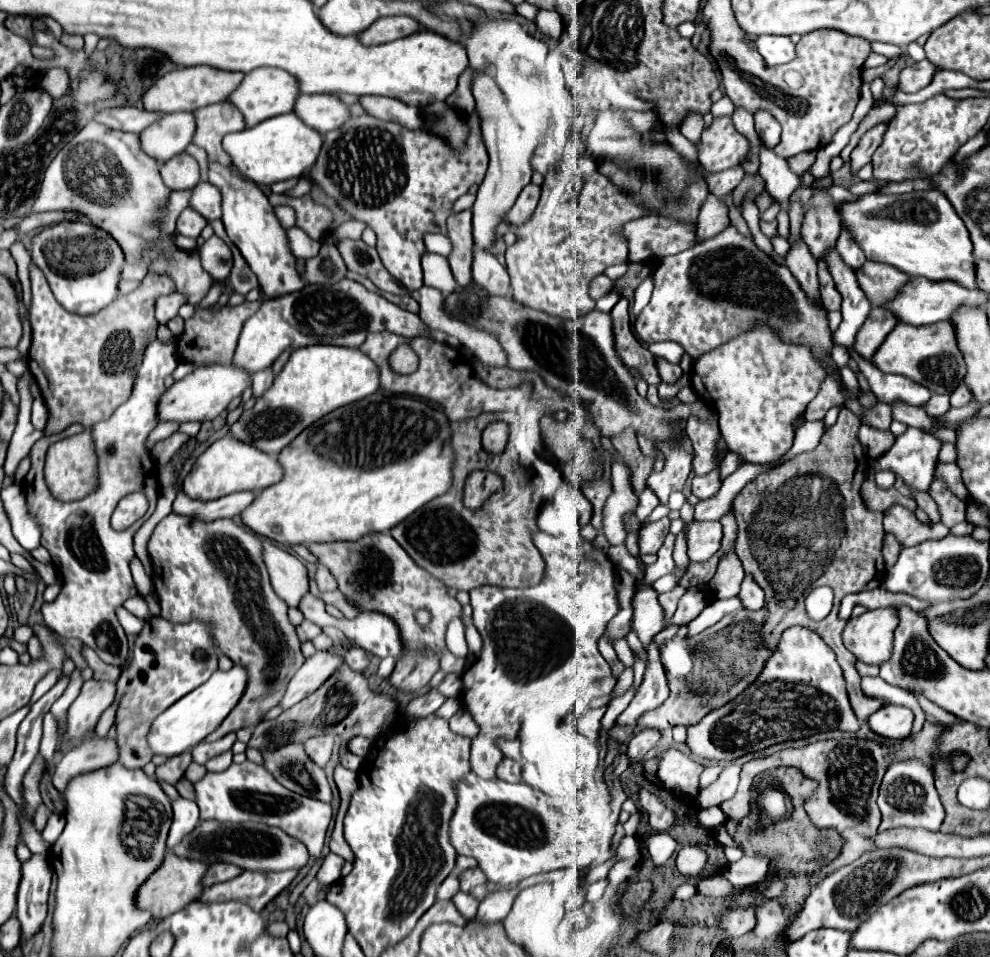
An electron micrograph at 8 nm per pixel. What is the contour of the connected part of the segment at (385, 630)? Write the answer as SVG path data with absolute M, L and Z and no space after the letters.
M360 613L356 619L334 619L330 617L330 625L338 627L344 635L352 637L360 647L370 651L376 657L398 657L402 653L400 631L396 631L396 623L386 619L386 615Z

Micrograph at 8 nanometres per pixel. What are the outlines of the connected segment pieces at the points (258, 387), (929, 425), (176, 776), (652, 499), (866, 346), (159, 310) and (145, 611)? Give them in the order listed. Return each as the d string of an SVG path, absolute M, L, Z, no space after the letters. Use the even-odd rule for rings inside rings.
M266 367L264 371L258 371L252 375L252 387L254 387L254 397L260 397L260 391L264 391L264 387L270 387L274 381L274 371L272 367Z
M904 403L892 405L892 413L894 413L896 421L902 421L902 423L906 423L910 427L916 427L916 429L922 429L926 433L946 429L946 427L958 431L968 421L968 419L964 419L960 423L946 423L940 417L930 417L922 407L910 407L910 405L904 405Z
M192 749L180 753L176 757L170 757L164 765L160 765L156 769L156 779L170 783L170 785L176 785L184 777L184 771L190 763L192 763Z
M644 487L644 489L640 491L640 507L636 509L638 519L644 521L644 519L652 513L652 509L654 509L658 503L660 503L660 501L658 501L656 495L650 491L650 487Z
M872 307L868 319L864 321L864 327L860 327L860 331L856 333L856 343L852 345L852 349L858 355L864 355L864 359L870 359L882 345L886 335L894 329L894 325L896 319L890 311L882 307Z
M170 293L170 295L162 295L160 299L156 299L156 321L164 325L168 319L176 317L184 301L186 299L180 293Z
M140 595L128 599L128 601L124 603L124 607L126 607L132 615L136 615L136 617L140 617L140 619L144 619L144 621L148 621L148 619L152 617L152 613L150 613L150 609L148 609L148 603L146 603L144 597L140 597Z

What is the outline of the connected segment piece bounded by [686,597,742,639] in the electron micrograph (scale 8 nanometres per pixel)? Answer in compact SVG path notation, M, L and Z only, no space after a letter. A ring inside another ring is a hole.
M736 597L736 599L726 599L726 601L716 601L712 603L710 607L706 607L690 625L688 625L688 639L698 635L700 631L704 631L706 627L710 627L712 623L716 623L722 615L730 613L730 611L736 611L736 609L742 609L742 601Z

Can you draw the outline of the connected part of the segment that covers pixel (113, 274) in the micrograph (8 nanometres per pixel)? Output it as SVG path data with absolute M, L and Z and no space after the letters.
M62 221L46 227L32 237L30 257L48 279L56 301L72 313L98 313L118 297L118 279L124 265L124 255L116 241L98 227L84 221Z

